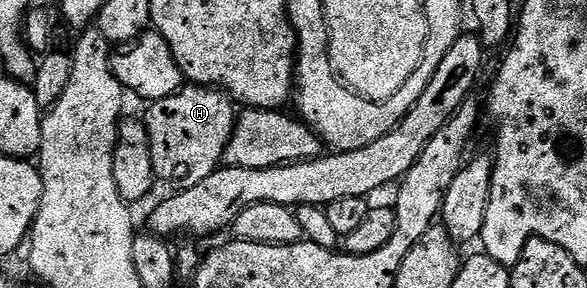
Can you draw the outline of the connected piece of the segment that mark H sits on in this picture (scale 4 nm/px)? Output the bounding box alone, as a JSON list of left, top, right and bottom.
[143,86,238,189]

